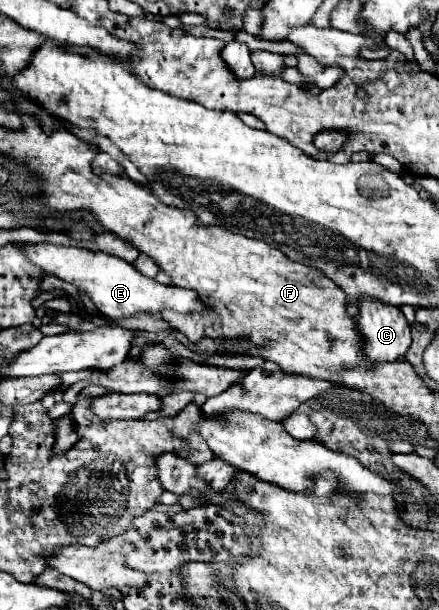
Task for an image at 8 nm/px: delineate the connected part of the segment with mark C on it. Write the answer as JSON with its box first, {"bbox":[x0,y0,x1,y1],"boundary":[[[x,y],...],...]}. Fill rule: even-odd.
{"bbox":[357,294,411,362],"boundary":[[[363,294],[357,300],[357,310],[359,310],[359,328],[365,334],[365,354],[371,360],[393,362],[397,360],[397,356],[405,356],[411,344],[411,330],[409,330],[409,322],[405,320],[403,312],[397,306],[385,304],[377,298]]]}

